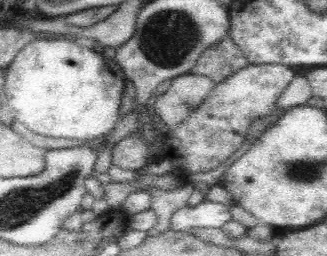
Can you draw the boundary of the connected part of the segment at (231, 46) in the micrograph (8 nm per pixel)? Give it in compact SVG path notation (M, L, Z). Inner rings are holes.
M227 33L219 44L208 48L197 59L197 63L190 72L195 75L207 76L219 83L232 73L247 67L247 64L249 64L247 58L231 40L231 35Z

